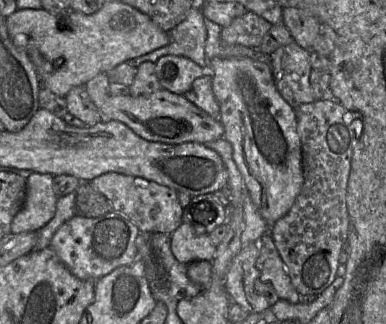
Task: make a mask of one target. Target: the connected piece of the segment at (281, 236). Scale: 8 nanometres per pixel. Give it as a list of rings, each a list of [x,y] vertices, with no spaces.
[[[316,100],[295,109],[297,132],[302,147],[304,182],[290,210],[269,229],[269,234],[278,250],[295,289],[301,294],[319,295],[332,284],[340,264],[339,255],[347,241],[349,217],[346,193],[351,160],[363,124],[359,114],[348,111],[337,100]]]

